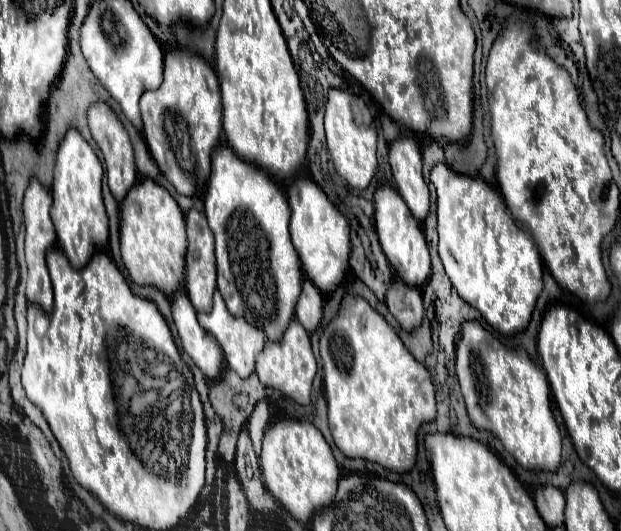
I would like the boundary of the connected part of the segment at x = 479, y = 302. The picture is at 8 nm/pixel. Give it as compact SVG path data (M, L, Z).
M445 163L431 169L431 183L437 191L437 229L439 229L439 257L457 289L457 293L473 305L483 319L499 333L513 335L527 329L537 297L543 289L543 261L533 237L519 229L503 203L503 197L479 177L469 177L453 171Z

